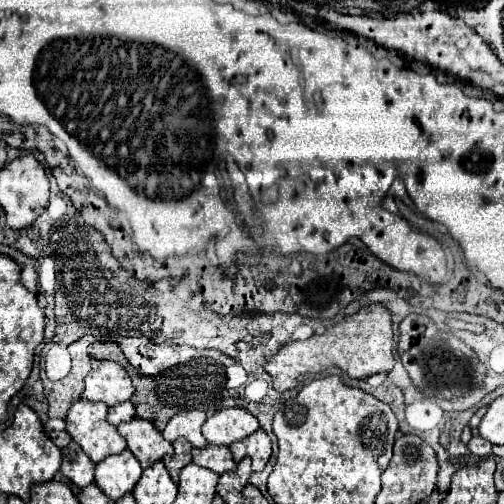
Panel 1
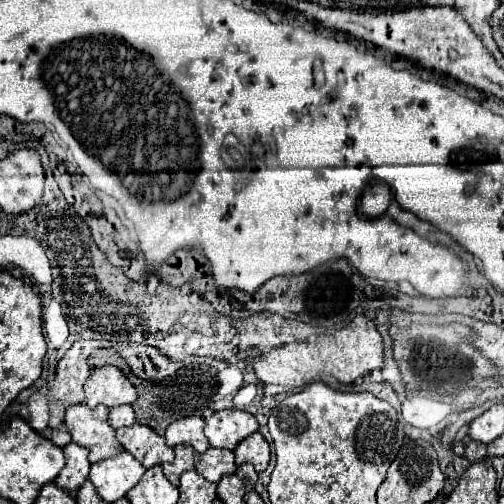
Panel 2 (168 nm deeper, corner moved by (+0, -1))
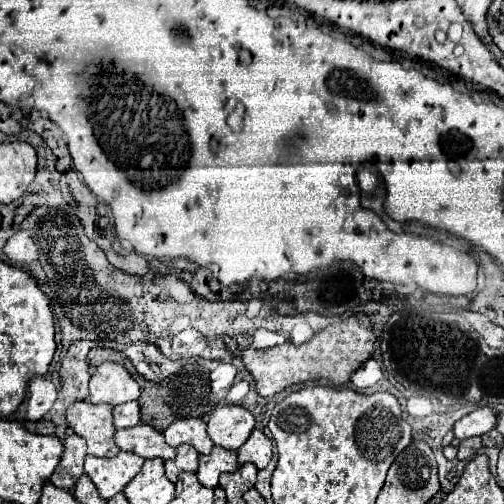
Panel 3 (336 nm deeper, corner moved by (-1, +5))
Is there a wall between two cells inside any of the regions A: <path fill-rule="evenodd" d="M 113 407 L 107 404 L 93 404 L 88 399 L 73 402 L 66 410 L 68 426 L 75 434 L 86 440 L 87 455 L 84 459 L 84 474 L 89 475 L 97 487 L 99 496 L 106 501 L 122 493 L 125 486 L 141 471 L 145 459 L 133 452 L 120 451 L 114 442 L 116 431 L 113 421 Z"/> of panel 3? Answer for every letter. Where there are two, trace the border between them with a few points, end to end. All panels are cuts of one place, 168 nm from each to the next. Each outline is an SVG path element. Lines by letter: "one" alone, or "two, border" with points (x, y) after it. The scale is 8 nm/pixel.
A: two, border (119, 450), (111, 457), (87, 455)

